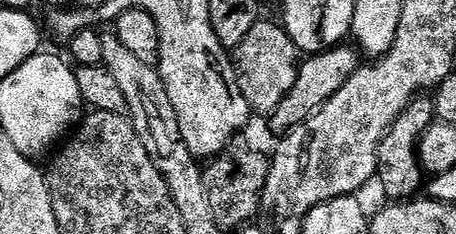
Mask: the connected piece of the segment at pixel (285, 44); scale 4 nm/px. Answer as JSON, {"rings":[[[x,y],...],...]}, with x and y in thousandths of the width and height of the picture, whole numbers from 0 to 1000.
{"rings":[[[572,90],[555,107],[555,124],[546,124],[539,145],[537,175],[513,205],[511,265],[520,363],[529,363],[529,397],[537,397],[537,432],[553,479],[561,496],[592,500],[599,466],[625,432],[625,397],[634,397],[634,380],[643,380],[651,350],[660,226],[618,107]]]}

